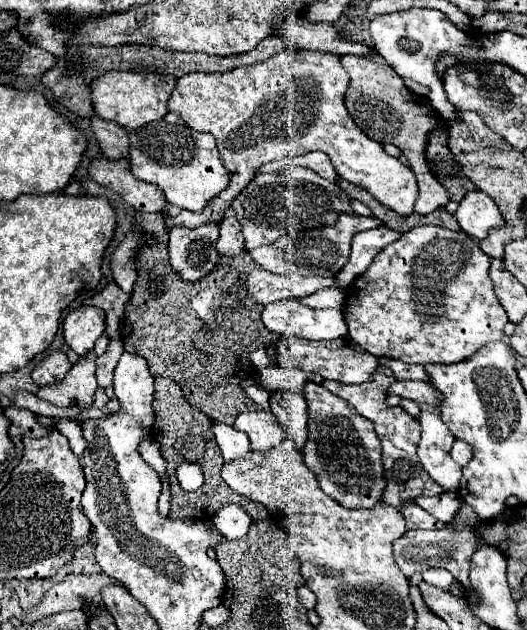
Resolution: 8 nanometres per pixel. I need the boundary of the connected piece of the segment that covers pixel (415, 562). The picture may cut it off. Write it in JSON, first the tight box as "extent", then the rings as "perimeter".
{"extent":[394,503,484,597],"perimeter":[[[466,503],[458,509],[456,517],[446,523],[444,529],[440,531],[408,531],[404,533],[400,539],[394,541],[394,559],[398,563],[398,567],[402,569],[402,573],[406,577],[412,577],[414,573],[422,573],[430,567],[442,567],[448,569],[454,575],[454,583],[450,585],[450,593],[456,597],[464,597],[466,589],[470,589],[470,579],[468,579],[468,569],[470,569],[470,559],[472,555],[482,547],[482,537],[478,527],[484,523],[484,519],[480,519],[470,507],[466,507]]]}

